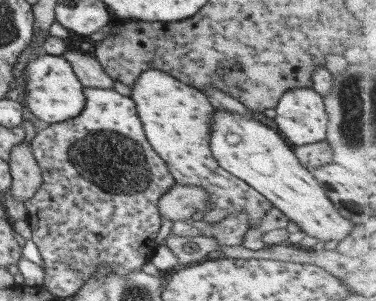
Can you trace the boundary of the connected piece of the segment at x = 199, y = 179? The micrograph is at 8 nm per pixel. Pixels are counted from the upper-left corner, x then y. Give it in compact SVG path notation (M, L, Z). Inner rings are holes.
M147 69L138 74L134 85L130 89L129 98L135 103L135 110L142 124L142 129L146 141L151 148L160 156L166 164L167 170L173 175L176 184L195 185L203 187L209 195L209 205L205 211L197 211L191 219L200 220L205 212L211 209L224 209L229 216L234 216L238 211L244 211L247 215L248 228L255 226L260 218L270 209L271 203L260 195L255 189L246 185L241 179L230 175L224 171L212 157L209 148L210 126L213 116L213 107L206 100L206 96L201 91L185 85L185 81L180 82L164 70Z

